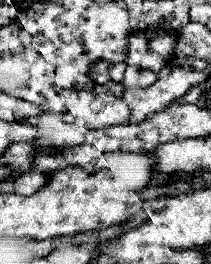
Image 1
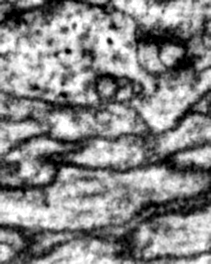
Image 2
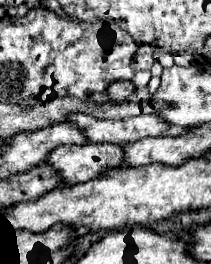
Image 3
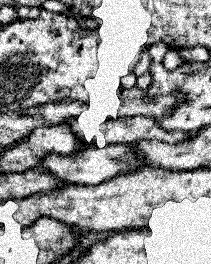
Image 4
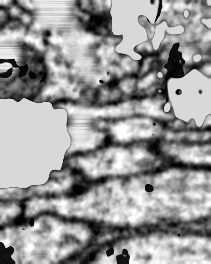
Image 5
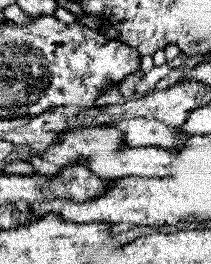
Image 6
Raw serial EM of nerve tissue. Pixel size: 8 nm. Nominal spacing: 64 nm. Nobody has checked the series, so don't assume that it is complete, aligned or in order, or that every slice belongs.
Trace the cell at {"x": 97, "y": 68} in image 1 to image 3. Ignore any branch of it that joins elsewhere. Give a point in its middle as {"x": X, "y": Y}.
{"x": 120, "y": 92}

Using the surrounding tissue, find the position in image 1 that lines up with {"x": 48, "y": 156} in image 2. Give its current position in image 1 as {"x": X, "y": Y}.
{"x": 55, "y": 162}

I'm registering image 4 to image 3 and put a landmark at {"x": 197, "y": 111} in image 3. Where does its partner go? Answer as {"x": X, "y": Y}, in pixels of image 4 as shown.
{"x": 181, "y": 117}

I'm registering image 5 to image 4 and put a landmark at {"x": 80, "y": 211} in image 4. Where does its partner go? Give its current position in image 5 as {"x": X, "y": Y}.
{"x": 82, "y": 208}

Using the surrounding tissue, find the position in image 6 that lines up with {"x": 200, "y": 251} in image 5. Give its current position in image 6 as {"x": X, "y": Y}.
{"x": 201, "y": 248}

